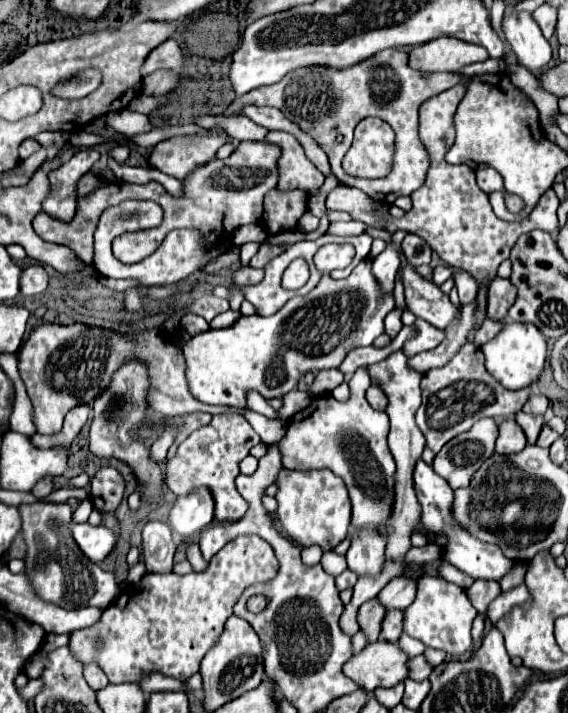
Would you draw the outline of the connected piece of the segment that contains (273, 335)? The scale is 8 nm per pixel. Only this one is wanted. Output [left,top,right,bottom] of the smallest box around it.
[182,259,394,407]

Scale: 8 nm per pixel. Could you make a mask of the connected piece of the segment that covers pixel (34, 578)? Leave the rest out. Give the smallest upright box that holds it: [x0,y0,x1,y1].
[20,501,120,609]

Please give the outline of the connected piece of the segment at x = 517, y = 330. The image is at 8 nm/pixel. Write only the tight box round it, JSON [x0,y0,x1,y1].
[480,323,546,391]

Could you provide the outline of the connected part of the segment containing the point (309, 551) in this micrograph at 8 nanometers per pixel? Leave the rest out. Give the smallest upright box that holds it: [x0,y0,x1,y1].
[302,545,322,567]

